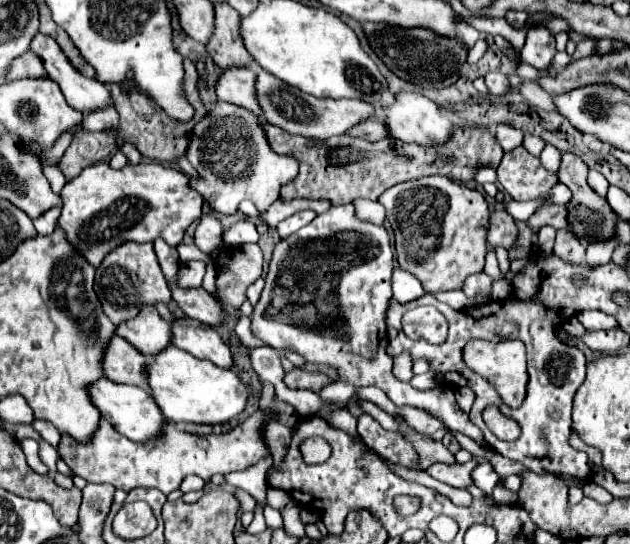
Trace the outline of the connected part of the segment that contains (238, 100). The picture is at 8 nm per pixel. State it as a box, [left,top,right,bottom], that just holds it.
[215,67,261,117]

